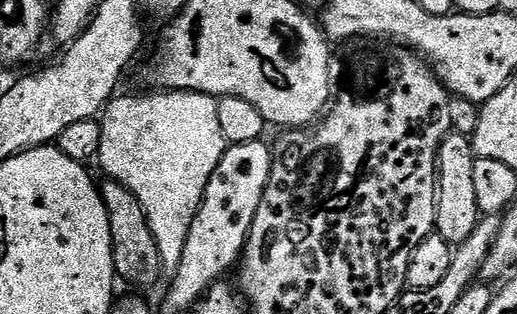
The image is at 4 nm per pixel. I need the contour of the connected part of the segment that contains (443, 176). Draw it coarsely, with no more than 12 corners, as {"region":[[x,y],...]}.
{"region":[[453,132],[436,158],[435,233],[461,246],[481,220],[476,153]]}

